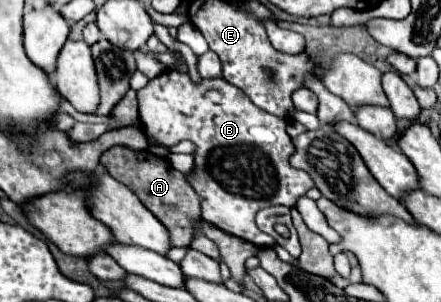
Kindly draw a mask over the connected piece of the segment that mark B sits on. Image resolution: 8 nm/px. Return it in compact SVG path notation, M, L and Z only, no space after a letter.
M164 71L162 75L150 79L148 85L138 91L138 109L144 129L158 143L178 143L184 139L196 143L194 171L190 173L188 181L202 199L202 217L222 231L236 235L256 247L276 247L276 241L256 227L256 213L270 205L296 207L298 199L314 187L314 181L306 171L294 169L288 163L290 155L294 153L294 143L286 133L286 121L256 107L246 93L224 79L204 79L200 85L194 85L188 75L180 75L176 71Z

